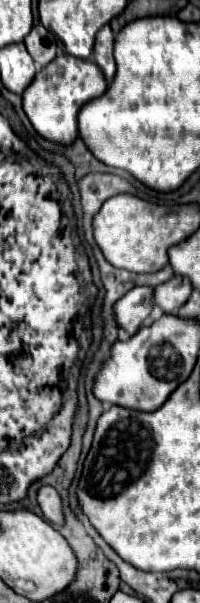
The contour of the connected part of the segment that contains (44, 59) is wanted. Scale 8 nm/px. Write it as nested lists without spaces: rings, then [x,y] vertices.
[[[35,25],[33,31],[25,37],[25,47],[37,69],[43,69],[57,55],[57,37],[53,37],[53,33],[49,33],[43,25]]]

